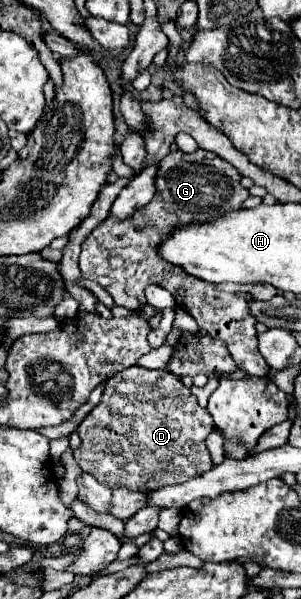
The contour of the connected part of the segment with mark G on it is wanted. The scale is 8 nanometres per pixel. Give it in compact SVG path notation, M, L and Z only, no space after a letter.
M196 150L192 154L170 152L158 162L154 188L154 198L144 208L136 210L122 222L116 222L114 216L108 216L88 234L78 258L82 276L98 282L114 298L114 304L128 310L138 310L144 306L146 286L164 286L174 296L176 306L186 310L202 330L206 330L212 338L220 338L226 342L240 370L250 376L266 376L270 368L258 352L254 330L256 320L248 310L248 300L236 294L218 292L214 284L192 278L182 268L172 266L156 256L158 244L170 236L174 226L194 222L202 224L220 218L220 214L226 214L230 210L238 210L250 196L248 190L240 186L240 172L232 164L206 150Z

